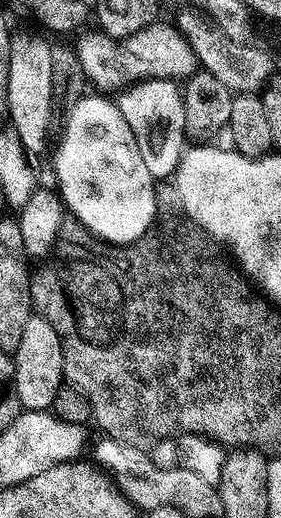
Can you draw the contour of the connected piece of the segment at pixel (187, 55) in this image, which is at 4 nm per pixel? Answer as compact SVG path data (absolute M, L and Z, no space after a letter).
M171 21L153 22L124 39L115 39L94 29L88 35L81 36L79 44L74 44L73 50L85 69L88 84L99 93L119 93L146 79L186 81L200 66L190 42Z

